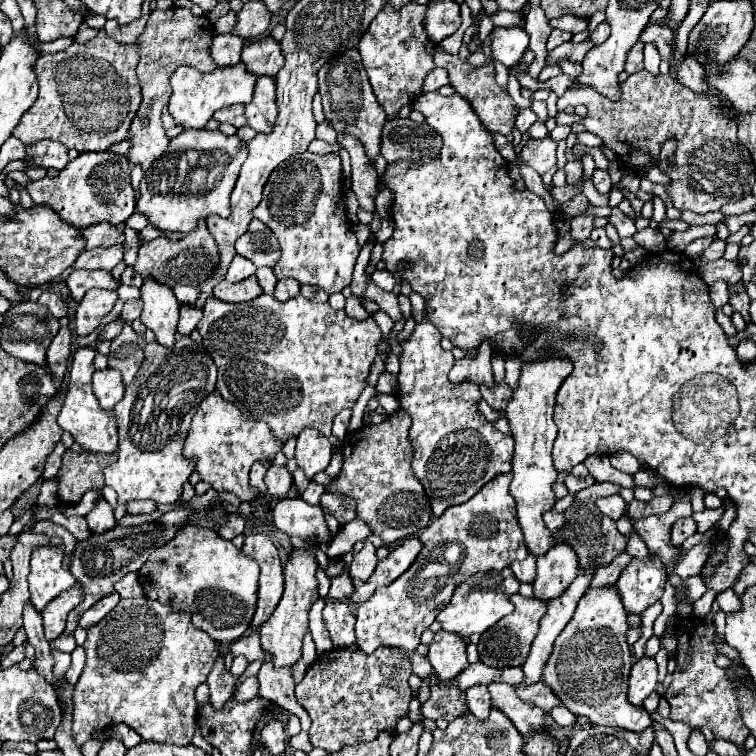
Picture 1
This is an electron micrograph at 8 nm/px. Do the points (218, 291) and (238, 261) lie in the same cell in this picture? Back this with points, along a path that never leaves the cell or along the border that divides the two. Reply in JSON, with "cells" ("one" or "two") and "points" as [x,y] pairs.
{"cells":"two","points":[[225,279],[228,283],[239,283],[240,281],[246,280],[249,276],[256,275]]}

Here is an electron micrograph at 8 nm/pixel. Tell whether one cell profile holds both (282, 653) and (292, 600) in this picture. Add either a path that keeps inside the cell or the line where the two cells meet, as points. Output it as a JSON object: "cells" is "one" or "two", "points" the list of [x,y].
{"cells":"one","points":[[279,628]]}

